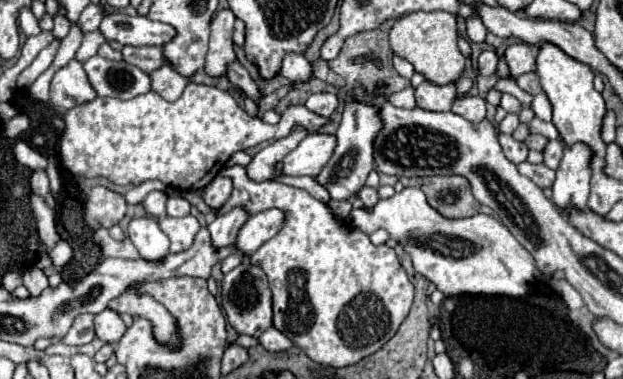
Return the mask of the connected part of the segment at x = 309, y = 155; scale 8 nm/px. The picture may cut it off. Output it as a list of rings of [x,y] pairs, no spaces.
[[[312,132],[282,160],[282,174],[286,176],[316,176],[330,160],[336,138],[330,134]]]

